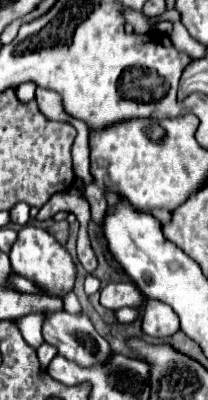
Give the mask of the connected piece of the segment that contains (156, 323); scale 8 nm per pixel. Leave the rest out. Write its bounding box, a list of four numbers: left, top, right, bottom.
[142,300,180,338]

